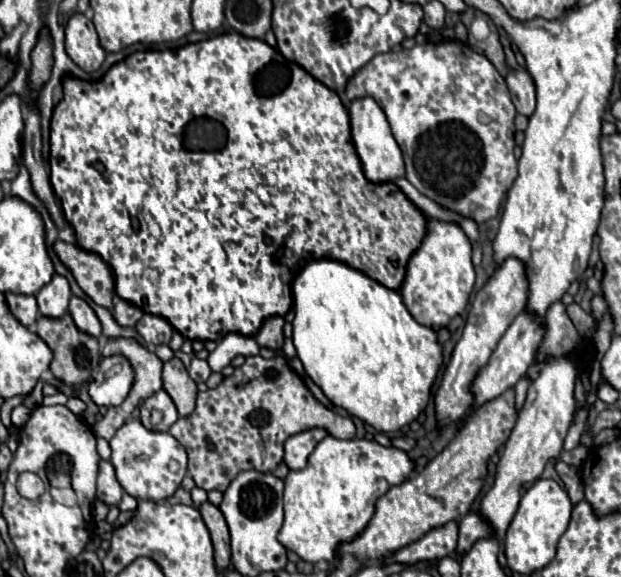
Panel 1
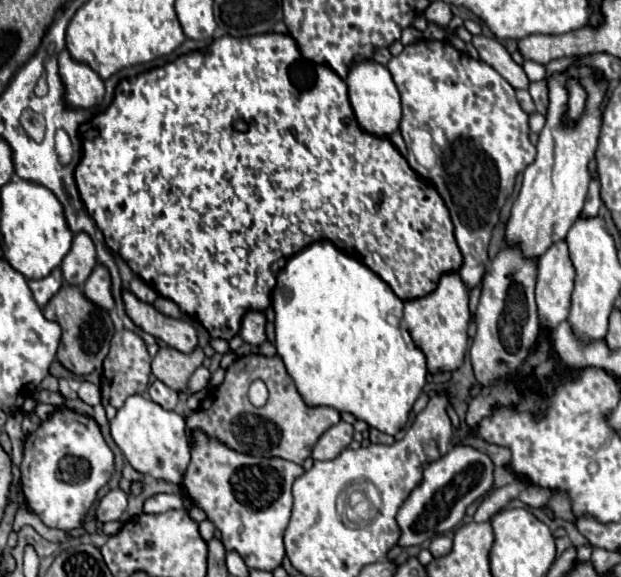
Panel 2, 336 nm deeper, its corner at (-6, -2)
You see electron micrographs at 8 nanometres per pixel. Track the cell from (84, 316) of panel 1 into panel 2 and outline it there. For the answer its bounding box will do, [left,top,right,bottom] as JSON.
[82,265,114,311]

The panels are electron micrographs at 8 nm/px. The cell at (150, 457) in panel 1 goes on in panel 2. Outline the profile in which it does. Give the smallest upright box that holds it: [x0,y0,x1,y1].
[110,395,190,483]

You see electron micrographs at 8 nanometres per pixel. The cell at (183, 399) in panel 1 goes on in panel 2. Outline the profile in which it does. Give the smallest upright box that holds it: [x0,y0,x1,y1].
[152,347,204,393]

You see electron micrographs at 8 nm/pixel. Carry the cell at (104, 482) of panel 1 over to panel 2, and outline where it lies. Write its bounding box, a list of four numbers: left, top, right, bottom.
[98,489,128,521]

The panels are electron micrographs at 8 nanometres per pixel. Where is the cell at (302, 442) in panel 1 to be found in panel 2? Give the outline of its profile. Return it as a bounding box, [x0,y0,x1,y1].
[312,421,354,461]

